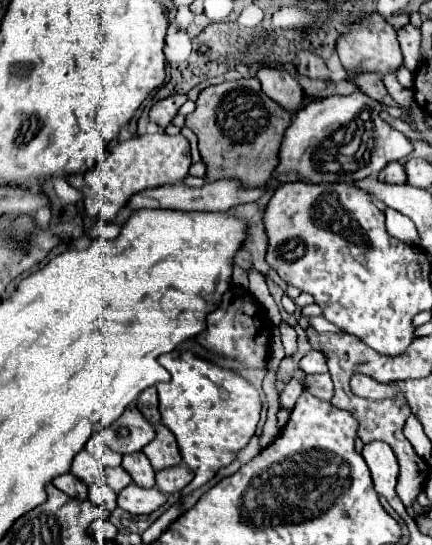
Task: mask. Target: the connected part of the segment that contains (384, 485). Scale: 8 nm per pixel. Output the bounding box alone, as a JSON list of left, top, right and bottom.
[362,441,406,515]

